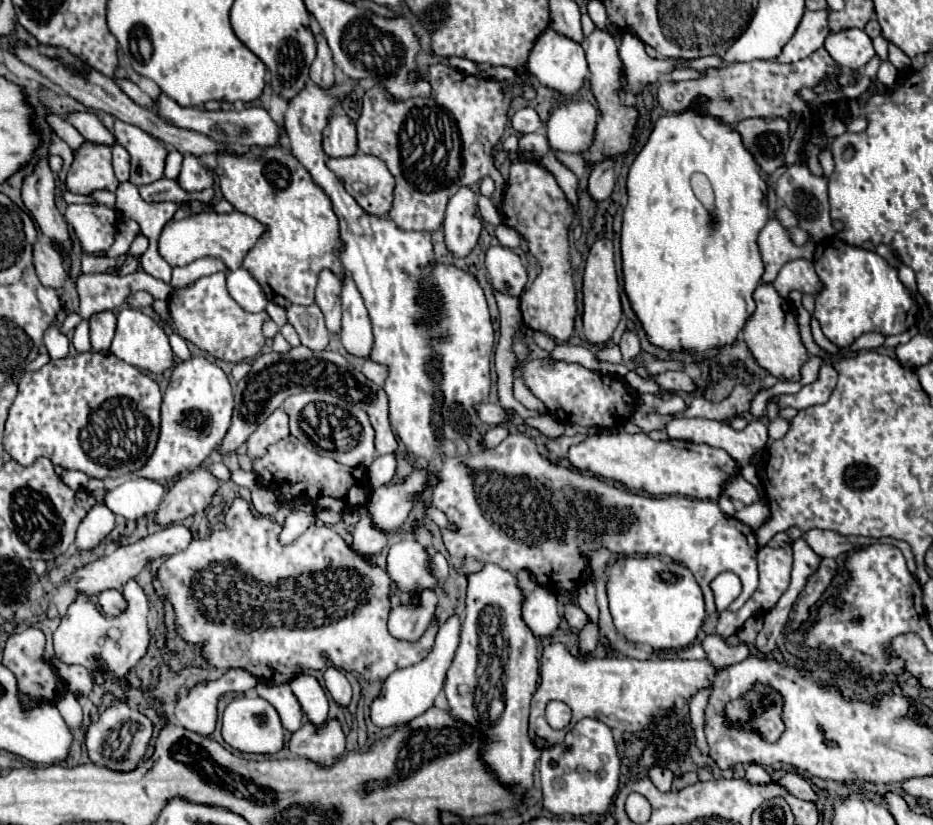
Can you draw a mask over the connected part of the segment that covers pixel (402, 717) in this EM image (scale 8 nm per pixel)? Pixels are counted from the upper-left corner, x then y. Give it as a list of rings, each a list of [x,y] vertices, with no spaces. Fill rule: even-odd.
[[[451,616],[437,632],[435,638],[435,646],[433,650],[427,654],[427,658],[423,658],[421,662],[395,670],[393,674],[389,674],[381,686],[381,694],[371,702],[371,722],[379,728],[391,728],[391,726],[403,726],[407,722],[411,722],[413,718],[417,718],[419,714],[423,714],[425,710],[429,710],[433,706],[435,696],[439,694],[439,690],[443,688],[443,680],[445,674],[451,666],[453,654],[457,650],[459,644],[459,632],[461,632],[461,624],[457,616]]]

